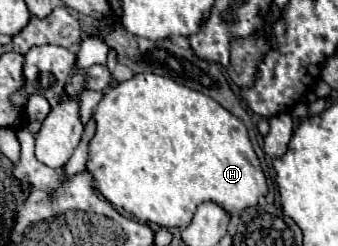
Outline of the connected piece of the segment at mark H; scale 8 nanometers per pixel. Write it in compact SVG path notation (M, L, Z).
M141 73L119 83L115 89L105 91L95 109L95 121L97 133L89 145L87 169L93 173L103 197L117 209L137 217L141 223L153 223L165 229L185 229L197 205L205 201L217 203L229 217L239 217L243 209L255 207L259 197L269 193L247 127L211 97L183 87L173 79Z

